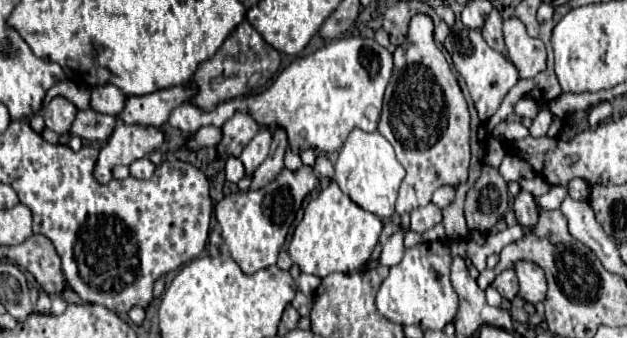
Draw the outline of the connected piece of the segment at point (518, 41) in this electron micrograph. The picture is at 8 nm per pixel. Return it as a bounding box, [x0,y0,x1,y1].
[504,17,546,79]

